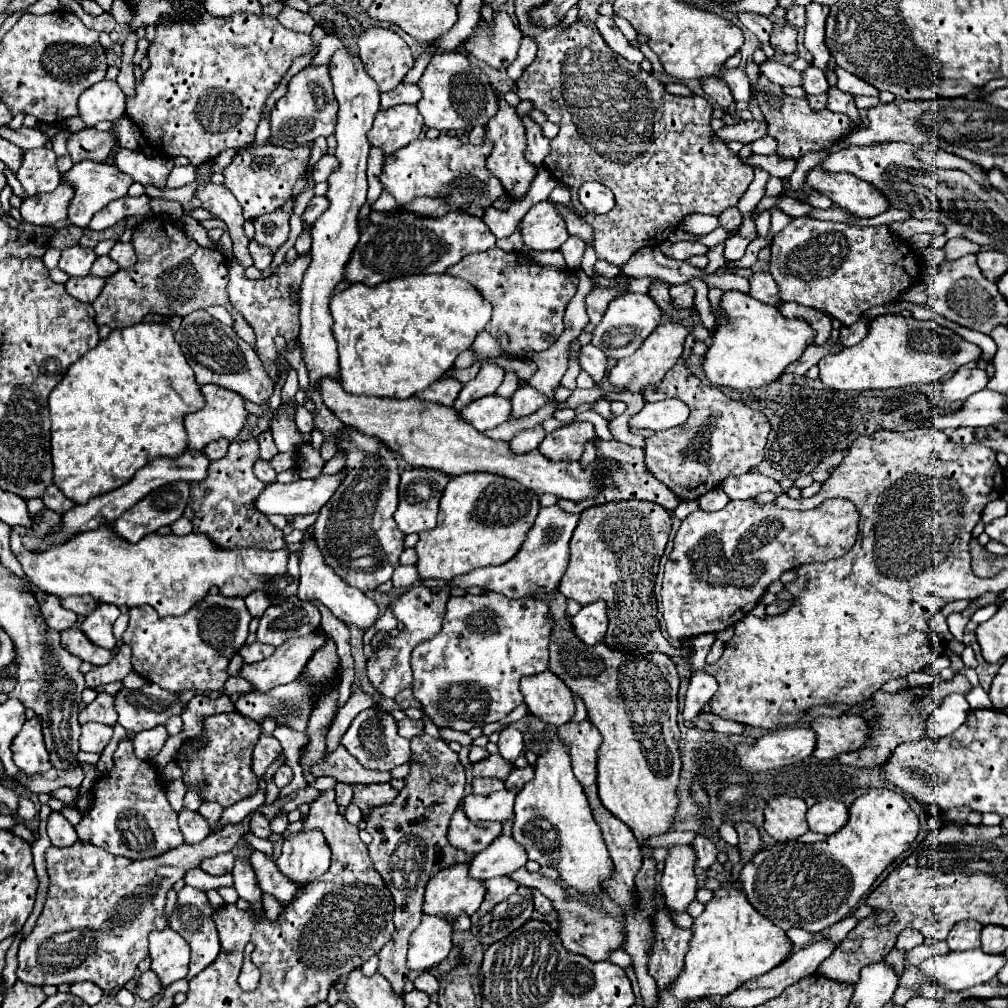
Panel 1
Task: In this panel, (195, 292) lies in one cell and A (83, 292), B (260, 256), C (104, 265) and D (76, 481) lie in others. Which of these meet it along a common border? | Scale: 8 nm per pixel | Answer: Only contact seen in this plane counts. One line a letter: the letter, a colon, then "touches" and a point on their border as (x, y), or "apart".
A: touches (100, 291)
B: apart
C: touches (112, 274)
D: touches (127, 325)

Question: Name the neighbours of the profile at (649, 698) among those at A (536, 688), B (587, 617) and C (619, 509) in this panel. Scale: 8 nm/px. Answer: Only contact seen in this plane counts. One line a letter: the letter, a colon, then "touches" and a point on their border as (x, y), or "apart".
A: touches (561, 680)
B: touches (580, 638)
C: touches (635, 651)

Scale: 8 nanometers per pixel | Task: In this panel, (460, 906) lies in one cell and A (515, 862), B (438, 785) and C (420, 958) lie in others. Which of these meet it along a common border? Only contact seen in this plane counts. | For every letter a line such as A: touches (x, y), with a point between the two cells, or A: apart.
A: touches (470, 876)
B: touches (431, 877)
C: touches (438, 917)

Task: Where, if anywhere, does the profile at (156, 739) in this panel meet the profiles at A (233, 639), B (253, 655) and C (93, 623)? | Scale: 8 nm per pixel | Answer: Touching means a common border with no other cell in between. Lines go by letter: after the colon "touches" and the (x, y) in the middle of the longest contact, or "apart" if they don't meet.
A: apart
B: apart
C: apart

